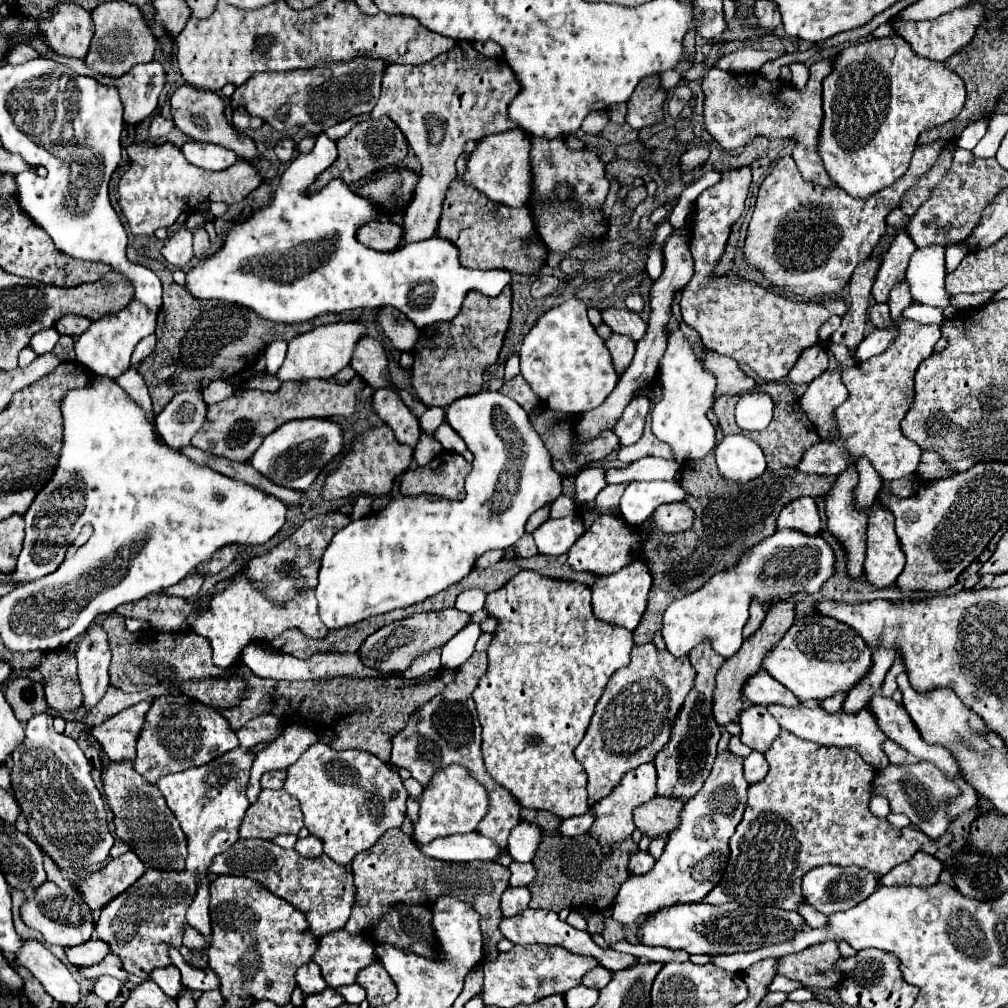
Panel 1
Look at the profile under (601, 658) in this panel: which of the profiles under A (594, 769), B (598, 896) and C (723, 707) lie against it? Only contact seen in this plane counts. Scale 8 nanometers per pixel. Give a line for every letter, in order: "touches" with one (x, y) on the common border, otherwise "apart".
A: touches (588, 726)
B: touches (544, 810)
C: apart

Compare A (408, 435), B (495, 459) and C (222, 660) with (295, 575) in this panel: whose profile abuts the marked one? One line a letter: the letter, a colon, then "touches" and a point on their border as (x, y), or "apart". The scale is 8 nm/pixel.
A: apart
B: touches (324, 552)
C: touches (267, 595)

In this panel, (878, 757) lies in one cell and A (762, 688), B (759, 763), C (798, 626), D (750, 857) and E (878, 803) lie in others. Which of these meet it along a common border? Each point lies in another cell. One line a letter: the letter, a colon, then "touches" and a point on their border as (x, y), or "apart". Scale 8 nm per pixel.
A: touches (784, 706)
B: apart
C: touches (809, 701)
D: touches (832, 745)
E: apart

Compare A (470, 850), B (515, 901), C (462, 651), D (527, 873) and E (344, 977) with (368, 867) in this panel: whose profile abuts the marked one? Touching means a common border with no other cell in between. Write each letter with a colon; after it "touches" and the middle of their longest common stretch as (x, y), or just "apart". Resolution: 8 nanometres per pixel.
A: touches (453, 861)
B: touches (500, 900)
C: apart
D: touches (509, 876)
E: touches (357, 933)

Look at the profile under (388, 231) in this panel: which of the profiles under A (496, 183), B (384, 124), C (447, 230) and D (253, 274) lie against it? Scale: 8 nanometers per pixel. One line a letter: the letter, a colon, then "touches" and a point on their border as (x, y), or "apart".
A: apart
B: apart
C: apart
D: touches (367, 245)

